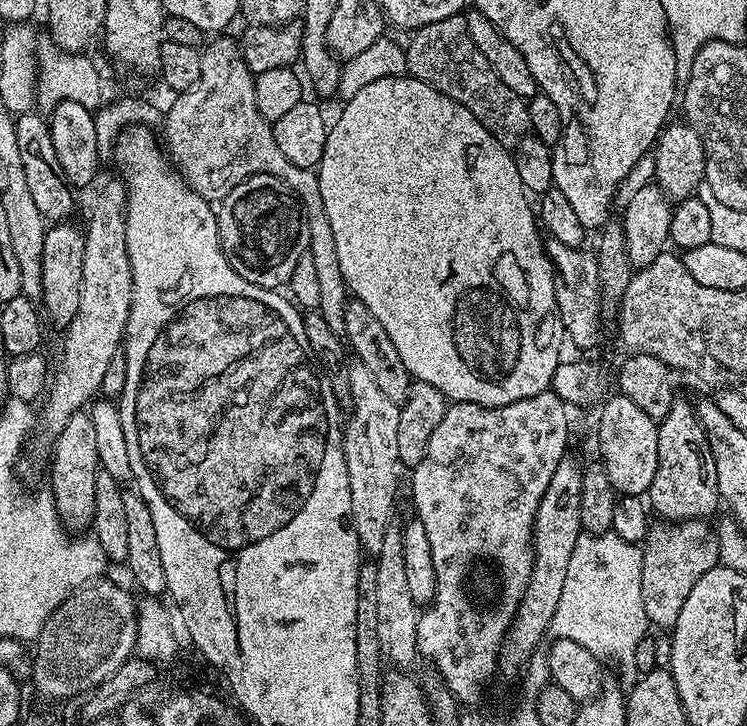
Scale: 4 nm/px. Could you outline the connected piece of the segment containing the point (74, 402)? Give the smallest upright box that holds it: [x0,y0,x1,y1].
[44,179,132,438]

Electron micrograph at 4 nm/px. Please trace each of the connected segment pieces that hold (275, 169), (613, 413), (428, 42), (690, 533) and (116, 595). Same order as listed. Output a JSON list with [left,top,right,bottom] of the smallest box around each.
[[162,34,350,333],[596,394,658,497],[405,15,529,148],[642,519,720,630],[30,582,137,700]]

